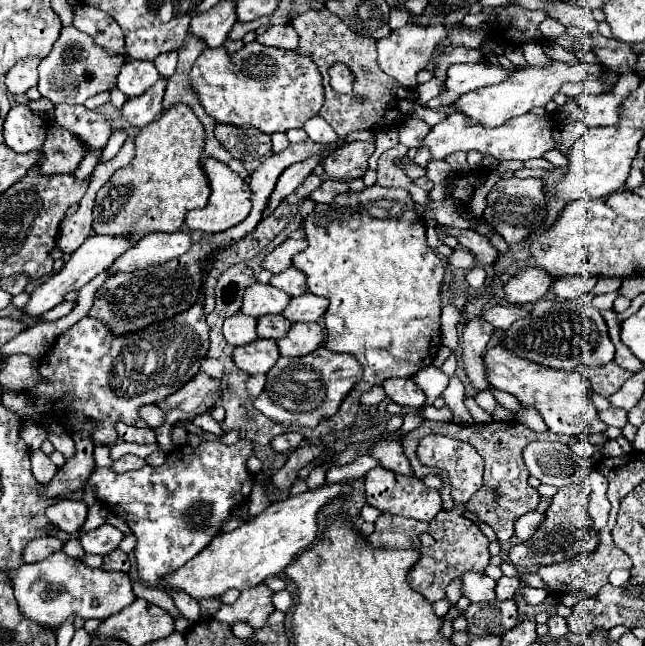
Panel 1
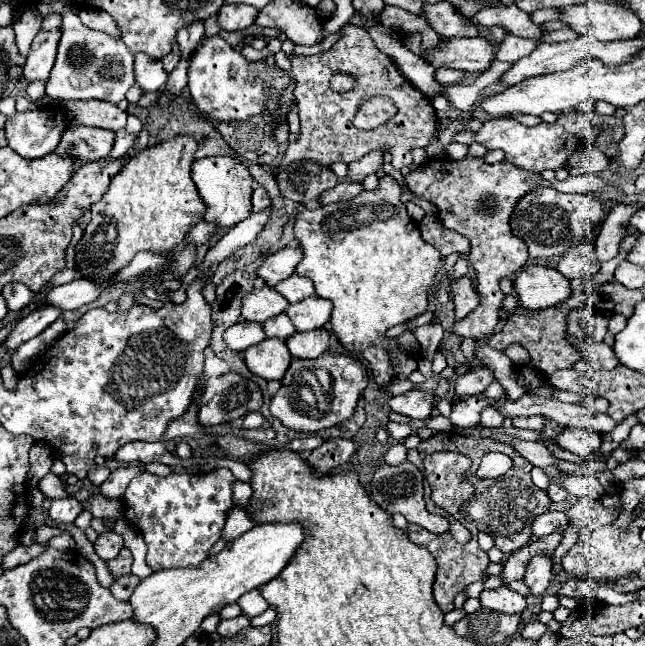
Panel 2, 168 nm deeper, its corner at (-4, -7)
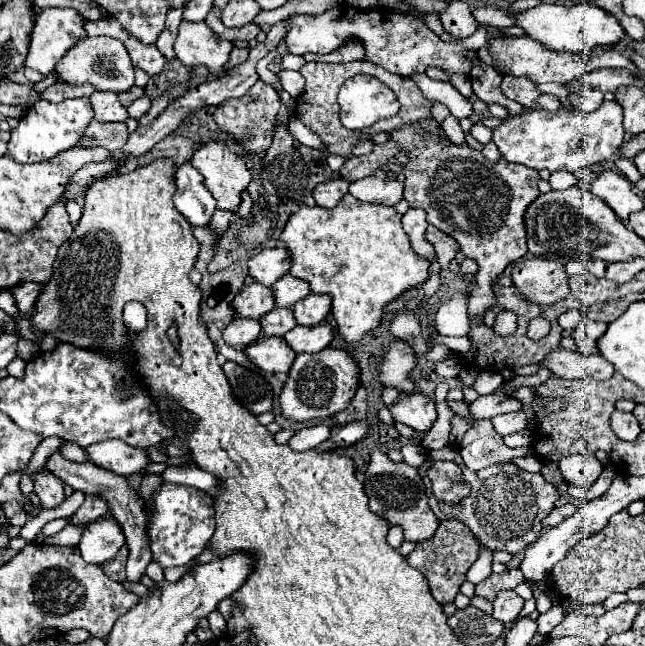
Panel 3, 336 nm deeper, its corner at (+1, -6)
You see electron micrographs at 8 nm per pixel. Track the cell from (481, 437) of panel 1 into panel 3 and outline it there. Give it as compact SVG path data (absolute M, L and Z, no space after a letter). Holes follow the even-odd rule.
M445 445L443 449L429 451L427 455L429 457L423 461L418 473L423 478L426 486L429 507L431 507L431 511L435 513L435 517L439 521L455 517L473 531L473 535L483 543L483 547L497 549L497 551L507 551L507 553L519 553L527 545L531 545L535 539L539 539L539 535L543 531L541 519L549 515L549 511L555 507L555 501L559 497L557 489L551 487L551 483L547 483L541 477L541 473L521 471L511 461L509 463L491 465L491 467L475 473L475 471L470 471L463 465L459 449L453 447L453 445ZM433 459L449 459L449 461L459 463L464 478L471 485L469 496L460 502L458 509L454 509L454 506L452 508L451 505L446 503L439 503L435 499L431 489L431 482L427 479L427 470Z

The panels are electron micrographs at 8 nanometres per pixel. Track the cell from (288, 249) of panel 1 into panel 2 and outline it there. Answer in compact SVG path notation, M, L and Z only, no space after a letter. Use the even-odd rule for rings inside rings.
M280 248L278 252L270 254L262 266L256 268L256 274L266 280L268 286L276 286L280 280L294 274L296 264L302 260L302 248Z

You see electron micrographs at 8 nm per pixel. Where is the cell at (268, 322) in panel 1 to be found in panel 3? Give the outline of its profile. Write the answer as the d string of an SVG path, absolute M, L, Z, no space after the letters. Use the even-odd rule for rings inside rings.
M275 307L267 315L263 315L259 323L263 327L263 335L279 335L279 337L283 337L287 331L291 331L297 325L293 309L281 309L281 307Z

